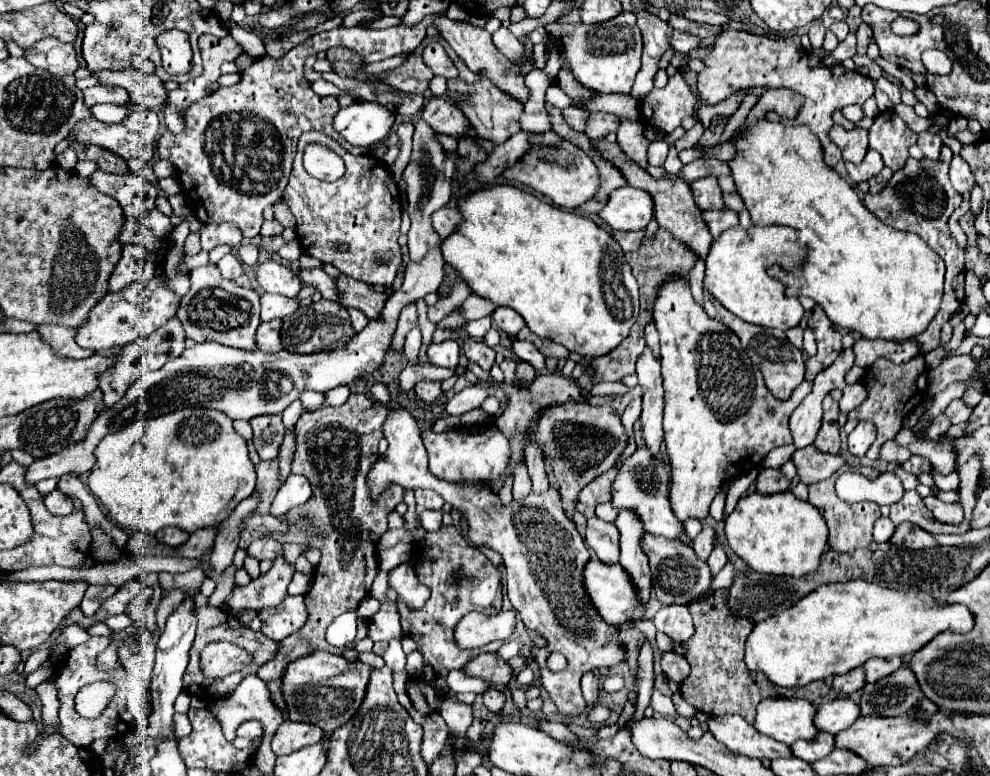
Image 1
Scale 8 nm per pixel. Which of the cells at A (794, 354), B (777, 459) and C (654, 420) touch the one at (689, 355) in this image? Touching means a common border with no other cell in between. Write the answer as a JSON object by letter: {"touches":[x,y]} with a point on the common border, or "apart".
{"A":{"touches":[755,364]},"B":{"touches":[771,450]},"C":{"touches":[664,399]}}

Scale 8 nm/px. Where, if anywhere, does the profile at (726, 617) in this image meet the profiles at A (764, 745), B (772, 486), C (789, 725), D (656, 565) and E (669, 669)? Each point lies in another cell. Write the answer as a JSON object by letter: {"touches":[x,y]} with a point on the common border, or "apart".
{"A":{"touches":[734,713]},"B":"apart","C":{"touches":[770,697]},"D":{"touches":[695,598]},"E":{"touches":[690,668]}}

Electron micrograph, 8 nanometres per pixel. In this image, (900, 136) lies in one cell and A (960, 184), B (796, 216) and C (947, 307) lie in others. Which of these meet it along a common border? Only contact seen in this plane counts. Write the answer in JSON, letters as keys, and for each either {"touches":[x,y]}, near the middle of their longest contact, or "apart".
{"A":"apart","B":"apart","C":{"touches":[901,167]}}

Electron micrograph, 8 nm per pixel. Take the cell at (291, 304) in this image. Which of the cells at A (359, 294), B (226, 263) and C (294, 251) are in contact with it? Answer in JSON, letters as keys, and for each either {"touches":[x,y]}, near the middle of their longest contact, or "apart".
{"A":"apart","B":"apart","C":"apart"}

